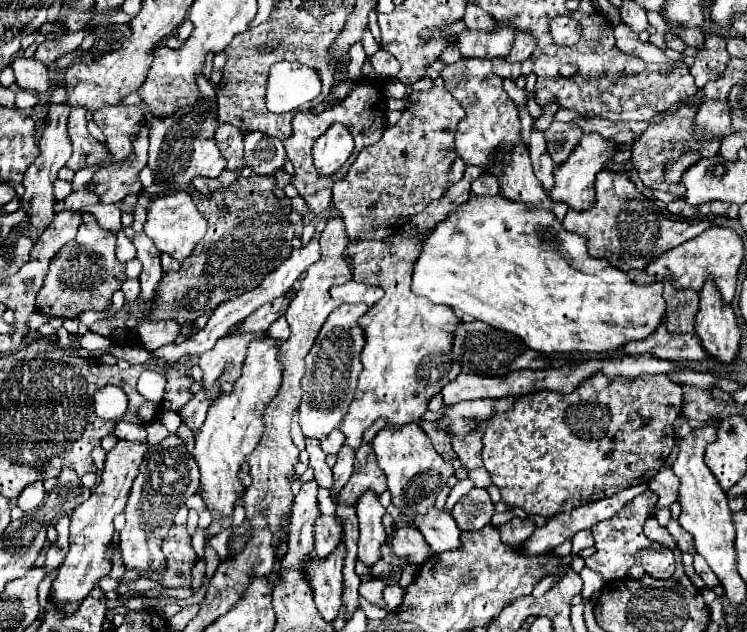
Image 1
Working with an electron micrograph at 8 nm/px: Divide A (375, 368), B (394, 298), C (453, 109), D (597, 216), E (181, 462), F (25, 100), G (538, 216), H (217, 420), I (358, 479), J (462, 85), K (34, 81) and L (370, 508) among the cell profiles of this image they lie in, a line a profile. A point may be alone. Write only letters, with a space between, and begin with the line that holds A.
A B
C
D
E
F
G
H
I
J
K
L

